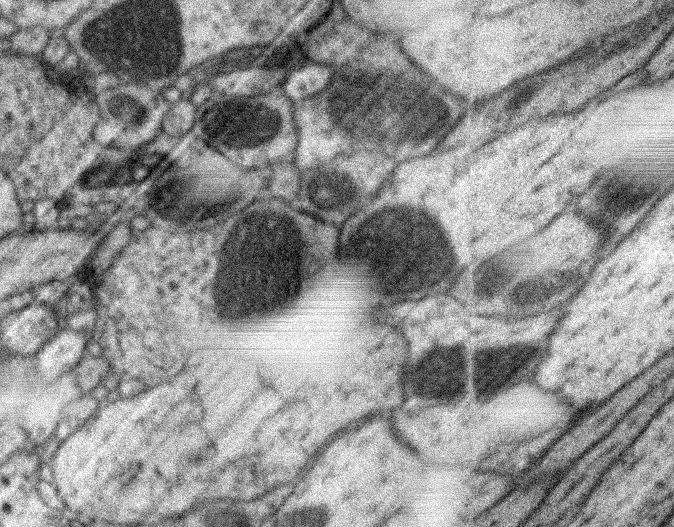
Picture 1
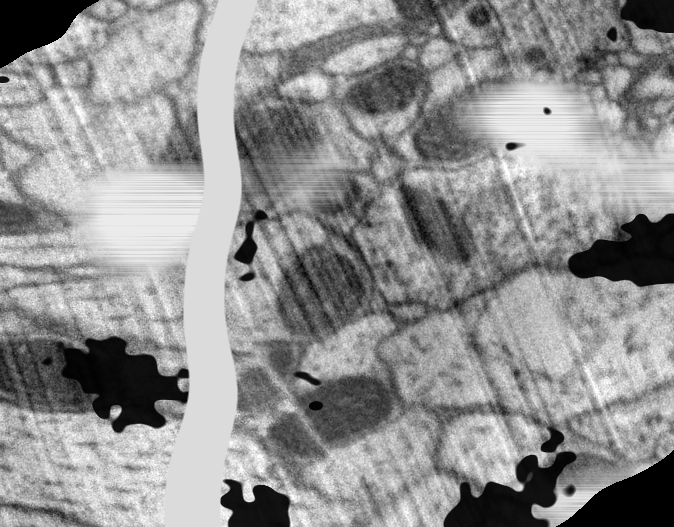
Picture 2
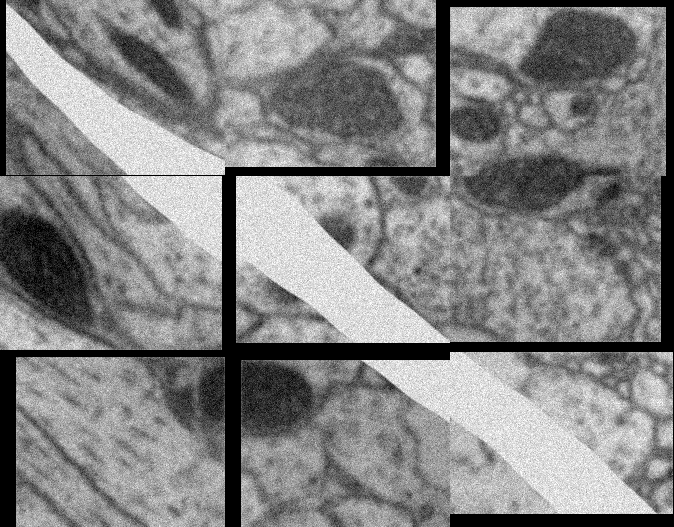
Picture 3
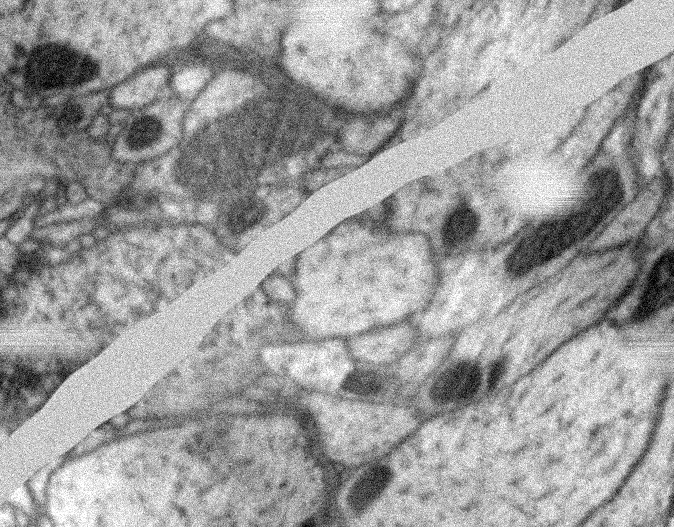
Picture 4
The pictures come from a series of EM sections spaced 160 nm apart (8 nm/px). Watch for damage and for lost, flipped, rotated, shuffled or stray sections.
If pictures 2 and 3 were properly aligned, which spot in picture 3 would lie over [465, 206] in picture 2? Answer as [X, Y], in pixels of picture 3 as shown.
[456, 245]

